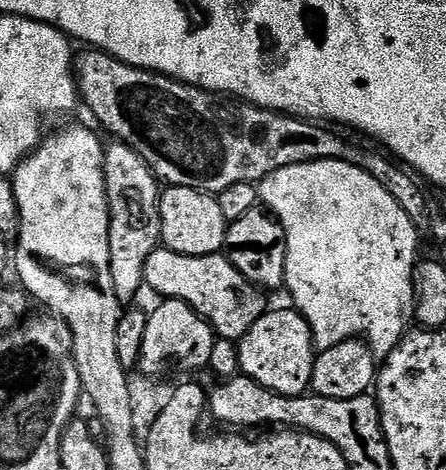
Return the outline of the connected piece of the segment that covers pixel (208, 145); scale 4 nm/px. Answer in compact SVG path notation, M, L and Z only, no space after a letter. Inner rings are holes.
M90 49L87 52L86 59L79 58L76 63L76 82L81 102L87 103L91 113L102 122L103 132L106 130L108 134L114 135L110 137L130 146L140 155L157 180L167 179L165 182L171 187L217 193L228 189L228 185L237 183L257 185L276 169L284 169L288 165L335 159L356 165L364 169L364 173L376 177L376 181L380 181L380 185L384 185L384 189L388 189L388 193L392 193L392 197L400 201L400 209L408 213L419 232L426 233L429 229L430 203L422 192L423 184L389 154L381 150L369 151L366 147L357 147L332 132L335 130L327 129L317 122L300 119L296 115L285 115L279 111L266 111L245 101L235 102L233 98L204 91L200 87L189 87L186 83L179 83L177 79L168 78L167 75L158 75L155 71L145 71L113 59L105 51Z

